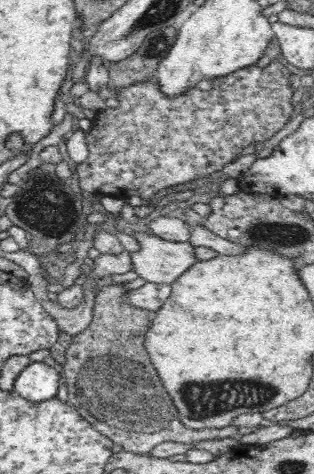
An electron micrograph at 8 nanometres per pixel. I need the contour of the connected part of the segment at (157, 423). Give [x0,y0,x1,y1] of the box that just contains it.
[61,285,238,454]

